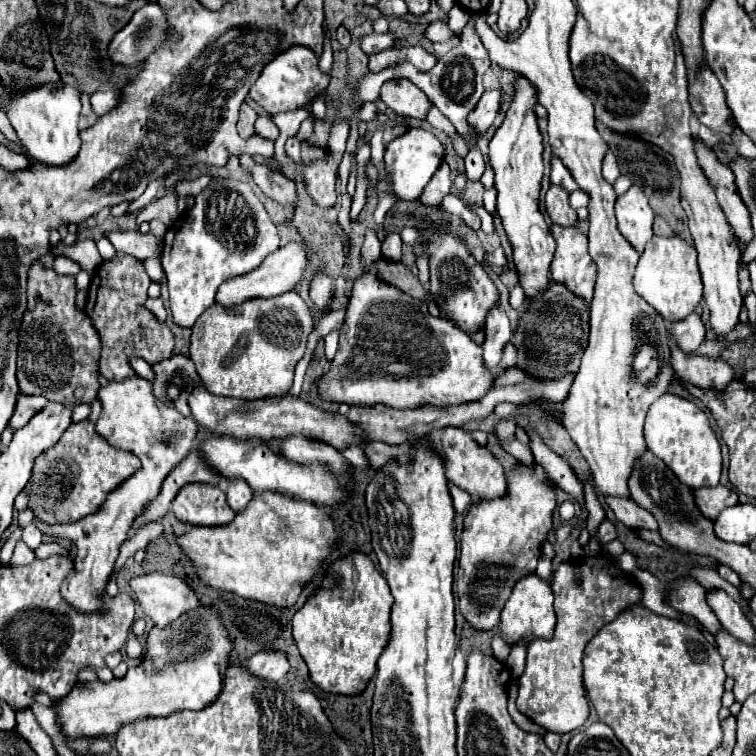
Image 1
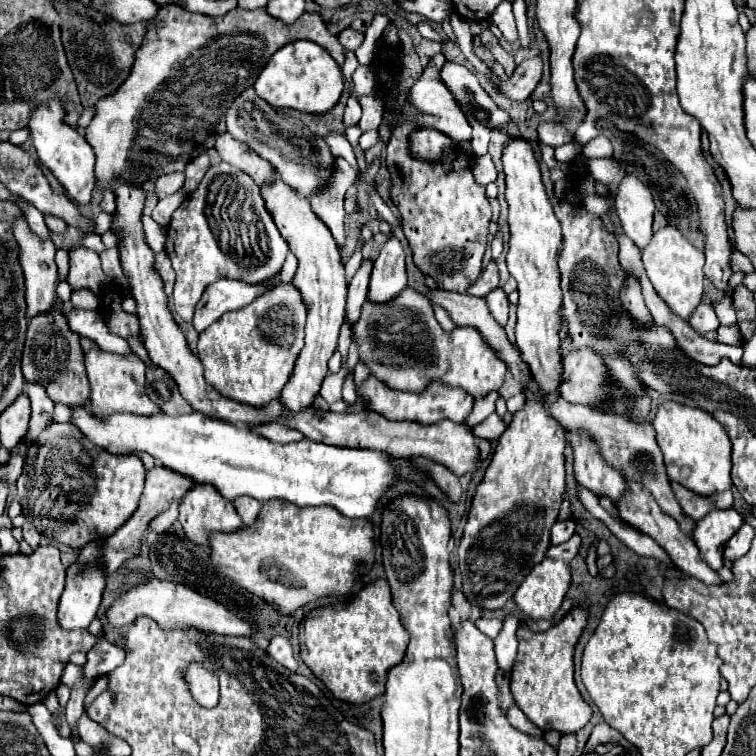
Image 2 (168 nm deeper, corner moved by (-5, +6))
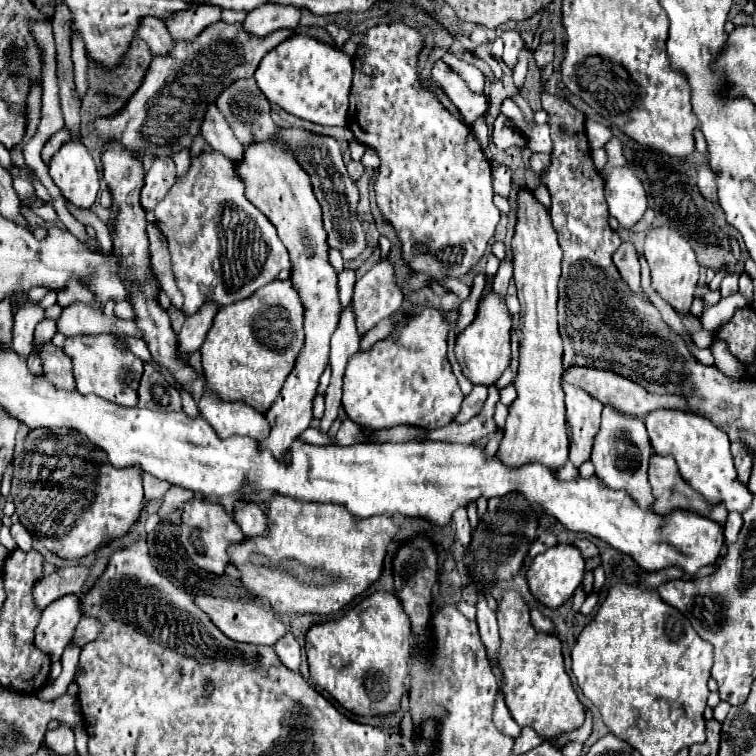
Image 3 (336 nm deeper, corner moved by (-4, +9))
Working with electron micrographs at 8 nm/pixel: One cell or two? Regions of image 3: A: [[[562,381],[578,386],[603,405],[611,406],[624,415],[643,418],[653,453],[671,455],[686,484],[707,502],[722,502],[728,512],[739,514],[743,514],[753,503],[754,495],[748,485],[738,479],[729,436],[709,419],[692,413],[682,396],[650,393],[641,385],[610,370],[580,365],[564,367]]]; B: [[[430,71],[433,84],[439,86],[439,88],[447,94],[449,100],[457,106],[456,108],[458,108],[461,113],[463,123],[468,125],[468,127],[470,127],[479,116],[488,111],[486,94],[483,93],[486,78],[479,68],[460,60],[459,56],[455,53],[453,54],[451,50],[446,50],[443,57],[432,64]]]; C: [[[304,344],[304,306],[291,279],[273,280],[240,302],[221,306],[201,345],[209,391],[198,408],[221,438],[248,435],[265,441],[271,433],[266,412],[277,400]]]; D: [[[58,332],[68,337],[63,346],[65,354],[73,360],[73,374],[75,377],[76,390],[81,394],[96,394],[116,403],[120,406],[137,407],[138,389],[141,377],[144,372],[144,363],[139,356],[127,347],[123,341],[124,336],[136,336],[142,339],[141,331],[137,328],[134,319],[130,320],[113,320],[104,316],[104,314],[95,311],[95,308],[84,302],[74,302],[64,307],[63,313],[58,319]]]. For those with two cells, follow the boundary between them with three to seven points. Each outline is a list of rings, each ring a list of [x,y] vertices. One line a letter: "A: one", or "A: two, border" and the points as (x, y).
A: two, border (689, 411), (671, 407), (659, 407), (650, 411), (643, 418)
B: two, border (440, 60), (453, 69), (471, 90), (482, 93)
C: two, border (209, 391), (211, 390), (218, 397), (228, 401), (243, 401), (265, 413)
D: two, border (68, 337), (101, 332), (117, 334), (121, 338)

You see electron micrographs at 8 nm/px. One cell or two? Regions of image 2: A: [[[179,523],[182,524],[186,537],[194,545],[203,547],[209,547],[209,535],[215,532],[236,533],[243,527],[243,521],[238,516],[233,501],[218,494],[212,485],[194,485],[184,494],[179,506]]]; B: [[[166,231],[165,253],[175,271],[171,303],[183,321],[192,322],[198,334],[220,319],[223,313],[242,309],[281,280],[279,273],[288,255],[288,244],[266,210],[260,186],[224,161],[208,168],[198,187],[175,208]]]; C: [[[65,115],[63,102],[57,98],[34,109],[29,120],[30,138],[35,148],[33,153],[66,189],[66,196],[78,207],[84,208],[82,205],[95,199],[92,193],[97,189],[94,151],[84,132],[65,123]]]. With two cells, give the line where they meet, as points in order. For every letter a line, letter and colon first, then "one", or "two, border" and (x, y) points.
A: one
B: two, border (278, 276), (260, 284), (225, 277), (214, 281), (201, 293), (191, 321)
C: one

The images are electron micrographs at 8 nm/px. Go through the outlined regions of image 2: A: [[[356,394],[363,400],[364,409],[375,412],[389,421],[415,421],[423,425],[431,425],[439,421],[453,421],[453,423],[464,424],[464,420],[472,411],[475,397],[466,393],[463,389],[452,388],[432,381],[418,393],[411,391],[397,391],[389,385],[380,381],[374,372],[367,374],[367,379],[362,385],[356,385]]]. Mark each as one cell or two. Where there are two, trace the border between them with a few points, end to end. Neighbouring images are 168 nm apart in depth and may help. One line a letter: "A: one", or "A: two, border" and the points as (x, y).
A: one

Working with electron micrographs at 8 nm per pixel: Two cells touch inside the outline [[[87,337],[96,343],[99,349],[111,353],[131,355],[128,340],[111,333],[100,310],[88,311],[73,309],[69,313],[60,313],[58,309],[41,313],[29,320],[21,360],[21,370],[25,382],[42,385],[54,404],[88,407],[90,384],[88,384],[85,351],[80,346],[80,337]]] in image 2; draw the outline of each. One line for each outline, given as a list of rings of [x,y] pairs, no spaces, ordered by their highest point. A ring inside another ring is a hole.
[[[58,309],[41,313],[29,320],[21,360],[25,382],[42,385],[54,404],[88,407],[90,384],[88,384],[85,351],[80,346],[79,334],[69,328],[65,314]]]
[[[73,309],[65,314],[65,317],[69,328],[74,333],[91,339],[99,349],[125,356],[132,354],[128,346],[128,340],[109,331],[107,322],[100,310]]]

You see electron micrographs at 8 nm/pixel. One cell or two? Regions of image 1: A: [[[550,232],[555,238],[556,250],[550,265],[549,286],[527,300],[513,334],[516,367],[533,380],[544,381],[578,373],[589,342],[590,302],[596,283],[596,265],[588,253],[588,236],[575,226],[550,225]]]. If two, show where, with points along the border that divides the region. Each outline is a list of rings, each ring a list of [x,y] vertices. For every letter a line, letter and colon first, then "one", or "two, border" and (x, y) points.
A: two, border (551, 280), (563, 283), (575, 294), (589, 302)

